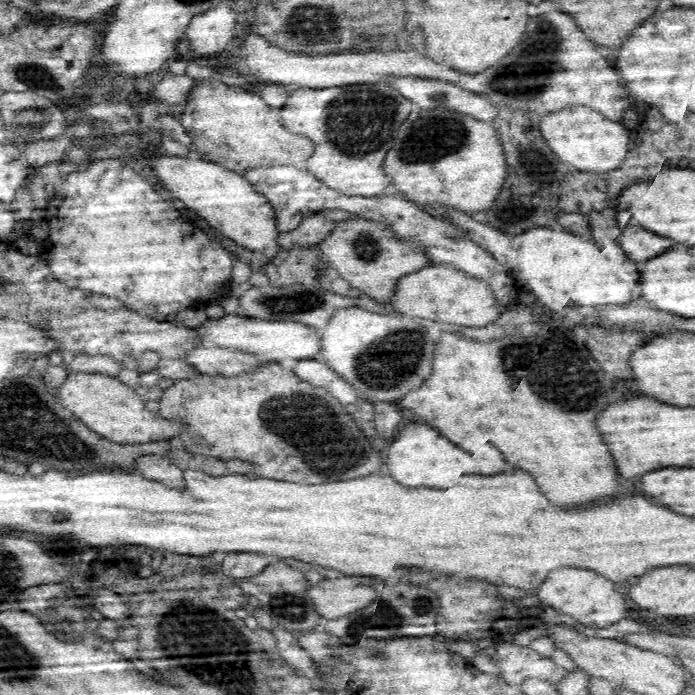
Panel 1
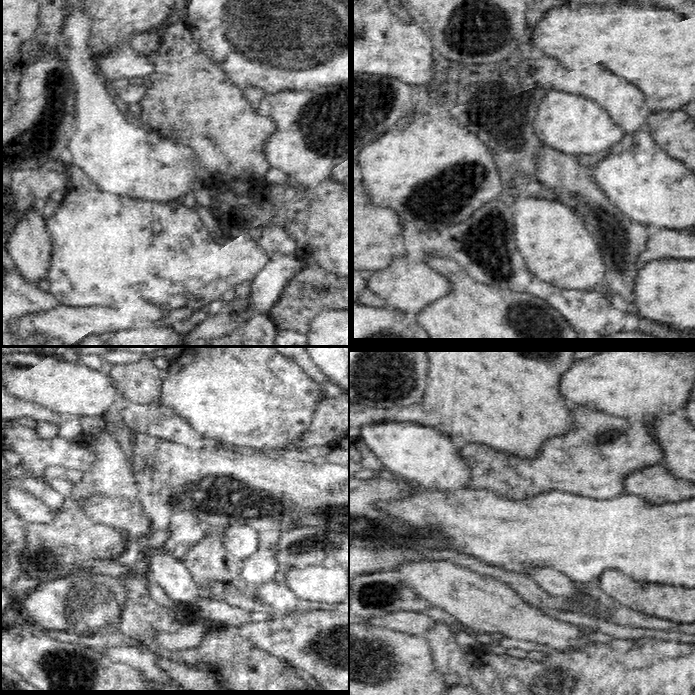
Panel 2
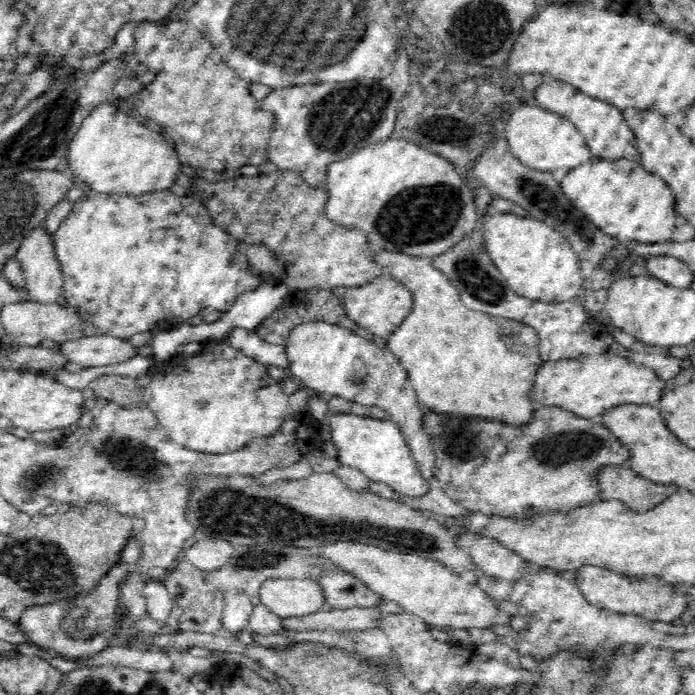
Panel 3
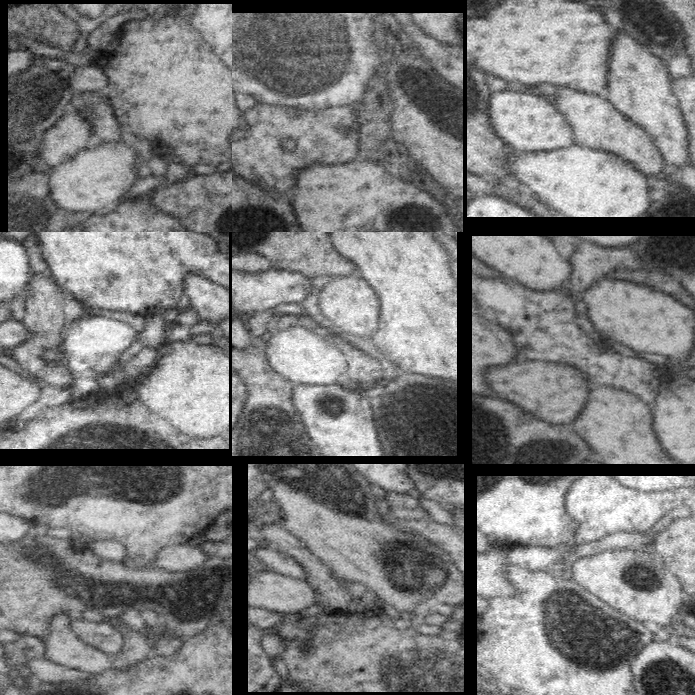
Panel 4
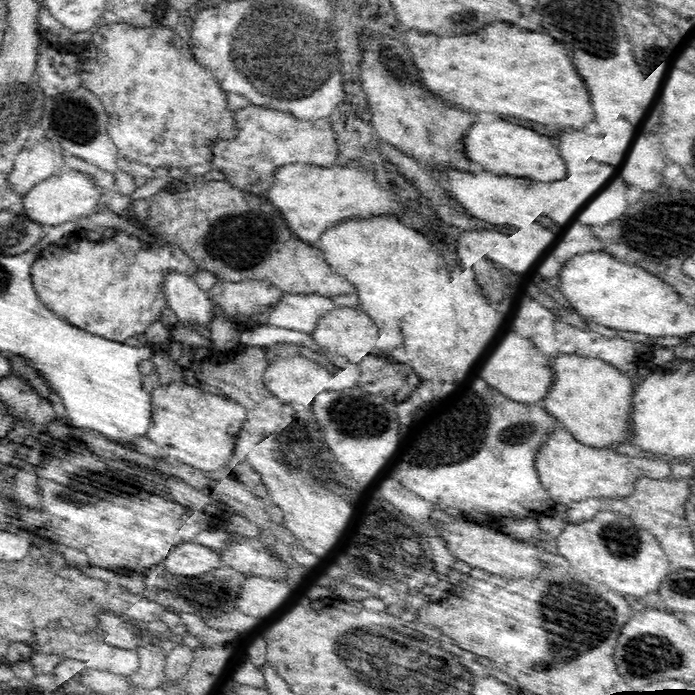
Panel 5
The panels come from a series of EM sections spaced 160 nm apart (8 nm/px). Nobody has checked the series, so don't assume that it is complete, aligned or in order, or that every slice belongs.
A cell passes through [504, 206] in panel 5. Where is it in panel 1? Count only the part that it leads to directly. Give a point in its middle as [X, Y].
[684, 205]

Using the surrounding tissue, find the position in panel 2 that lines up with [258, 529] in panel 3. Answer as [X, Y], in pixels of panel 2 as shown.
[271, 517]

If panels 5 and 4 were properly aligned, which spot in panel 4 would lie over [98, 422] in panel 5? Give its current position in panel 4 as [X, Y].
[98, 393]

